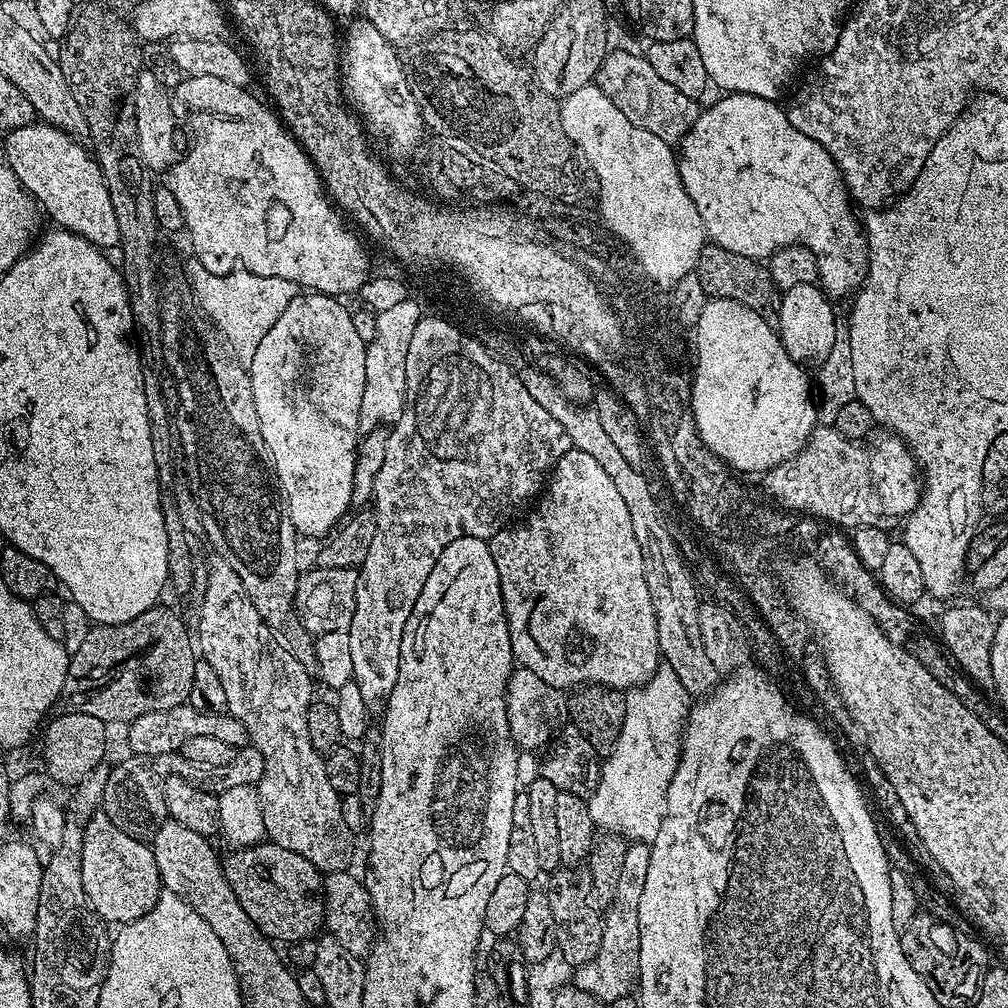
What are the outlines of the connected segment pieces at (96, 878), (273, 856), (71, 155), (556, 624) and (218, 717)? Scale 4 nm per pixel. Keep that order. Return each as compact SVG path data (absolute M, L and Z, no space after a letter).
M101 810L88 820L84 828L82 886L100 918L110 924L116 922L118 926L145 916L156 905L162 891L151 847L129 831L114 826Z
M261 842L232 850L228 857L223 857L222 867L226 882L230 882L230 890L234 890L234 898L242 910L246 910L256 929L269 940L287 946L299 940L313 939L324 928L322 873L313 864L306 862L302 854L294 854L294 850L286 850L271 842Z
M33 122L7 133L3 140L3 163L7 164L8 169L18 178L18 182L32 195L32 199L42 209L43 215L53 220L51 223L55 227L64 228L67 232L73 232L86 238L86 242L90 242L95 248L119 249L118 217L114 215L114 206L110 202L110 190L106 186L104 175L95 155L85 145L84 149L80 145L83 143L77 137L71 136L69 132L63 132L62 129L52 124Z
M571 447L553 466L545 483L543 492L535 501L534 507L527 513L528 520L513 523L494 534L488 541L490 554L494 554L494 566L498 566L498 578L502 586L502 602L506 610L506 622L510 626L510 644L513 661L519 667L530 670L543 682L548 682L561 690L575 690L585 684L601 684L607 688L627 690L638 688L654 675L662 663L658 646L658 622L654 618L654 606L650 598L650 586L646 586L646 570L642 550L638 546L638 538L634 538L634 525L630 522L630 513L626 510L626 502L622 494L614 487L614 481L606 475L606 470L590 454Z
M186 702L170 710L154 710L154 714L142 714L142 718L134 718L131 724L127 725L126 732L128 732L128 744L132 747L131 751L148 756L179 753L190 738L218 738L234 750L249 743L246 726L242 726L238 718L223 712L194 710Z

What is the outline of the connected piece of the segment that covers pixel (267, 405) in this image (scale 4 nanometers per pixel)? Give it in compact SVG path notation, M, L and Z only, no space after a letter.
M308 290L297 294L290 306L282 310L278 322L266 330L266 338L258 342L258 350L254 350L247 365L248 380L252 383L250 399L258 414L263 451L271 467L272 464L276 467L287 523L301 537L327 537L345 519L344 511L353 507L356 446L362 435L362 390L366 386L366 341L358 338L352 312L344 309L340 302L337 297L327 296L324 292Z

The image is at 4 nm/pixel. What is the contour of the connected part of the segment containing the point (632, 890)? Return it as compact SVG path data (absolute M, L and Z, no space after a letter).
M635 842L629 843L626 850L626 859L622 861L622 874L618 874L618 890L614 890L614 898L612 903L607 905L606 911L603 913L604 929L602 930L602 944L598 949L598 954L594 955L594 958L586 962L585 965L578 965L574 968L571 983L578 990L582 990L586 994L594 994L594 998L599 1000L617 1000L623 996L632 996L634 989L637 987L640 979L640 935L638 934L638 902L642 902L642 886L646 886L646 866L650 866L650 854L652 853L651 844L638 844Z

